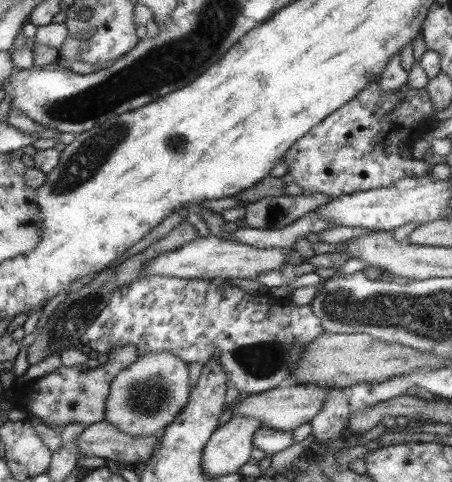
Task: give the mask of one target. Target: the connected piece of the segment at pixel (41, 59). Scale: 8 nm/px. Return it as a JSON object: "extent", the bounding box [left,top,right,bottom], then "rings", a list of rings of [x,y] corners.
{"extent":[31,22,68,67],"rings":[[[50,22],[36,27],[35,41],[31,47],[31,51],[33,51],[31,55],[33,56],[32,66],[41,67],[59,59],[59,48],[68,36],[66,31],[67,26],[63,22]]]}

